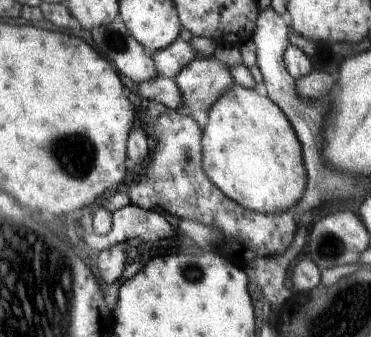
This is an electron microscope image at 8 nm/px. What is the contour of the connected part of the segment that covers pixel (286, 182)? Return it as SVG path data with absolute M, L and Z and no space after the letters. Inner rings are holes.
M234 84L208 110L209 120L203 129L202 166L206 176L230 200L255 213L292 212L296 202L306 190L307 171L303 165L303 152L300 141L292 128L291 122L270 98L261 96L254 89L247 89ZM240 143L240 160L236 164L228 164L232 160L230 144Z

